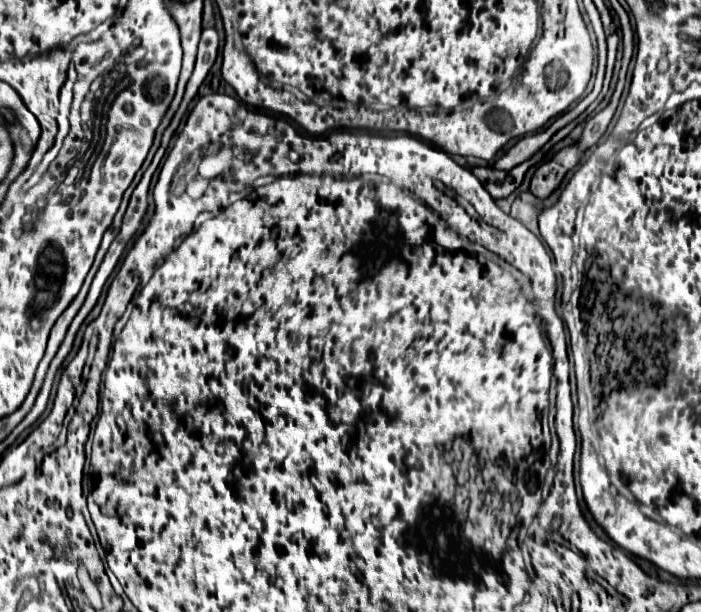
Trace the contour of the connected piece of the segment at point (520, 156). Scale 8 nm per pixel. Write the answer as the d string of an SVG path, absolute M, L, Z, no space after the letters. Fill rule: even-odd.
M569 110L567 114L559 116L549 128L545 128L545 130L541 130L541 132L537 132L537 134L529 134L529 136L521 138L503 158L499 158L499 160L495 162L495 168L509 172L511 168L515 168L515 166L519 166L521 162L529 160L537 150L543 148L545 142L549 142L549 138L551 138L557 130L561 130L563 126L567 126L575 116L579 116L579 112L577 112L577 110Z

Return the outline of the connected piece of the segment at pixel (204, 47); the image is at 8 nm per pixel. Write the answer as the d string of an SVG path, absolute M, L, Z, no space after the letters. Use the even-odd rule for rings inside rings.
M205 28L205 30L201 32L201 40L199 40L199 50L197 50L195 70L193 70L193 76L189 78L189 84L187 84L187 88L185 88L183 102L181 102L181 106L179 106L177 114L173 116L173 120L171 120L169 128L165 130L163 140L161 140L161 148L159 148L159 152L157 152L157 156L155 156L155 160L153 160L153 164L151 164L151 166L157 166L157 164L159 164L159 160L163 158L163 152L165 152L165 148L167 148L167 144L169 144L171 136L173 136L173 134L175 134L175 130L179 128L179 122L181 122L181 118L185 116L189 102L191 102L191 100L193 100L193 96L197 94L197 90L199 90L201 82L205 80L207 72L211 70L211 66L213 66L213 62L215 62L215 58L217 58L217 48L219 48L219 36L217 36L215 28Z

